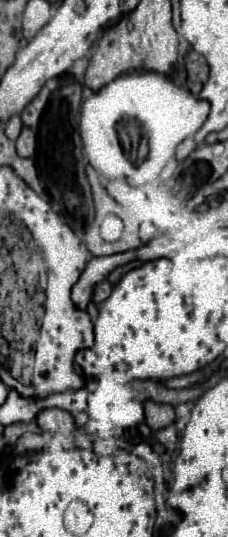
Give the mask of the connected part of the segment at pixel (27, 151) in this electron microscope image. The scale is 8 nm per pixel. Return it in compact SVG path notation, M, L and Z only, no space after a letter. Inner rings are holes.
M24 127L22 133L20 133L20 137L16 139L16 151L18 151L20 157L32 157L34 149L36 149L34 131L30 127Z

